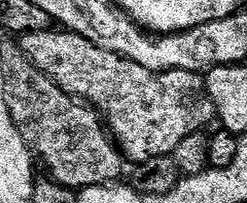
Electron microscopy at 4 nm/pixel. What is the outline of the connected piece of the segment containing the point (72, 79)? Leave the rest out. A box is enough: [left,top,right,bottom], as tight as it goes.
[18,27,216,165]

